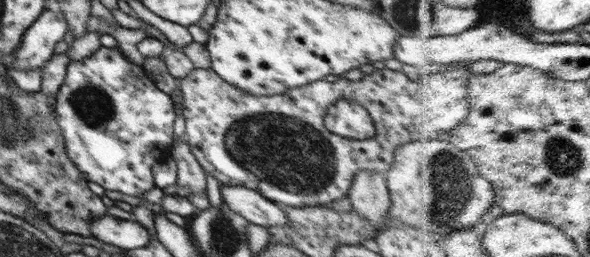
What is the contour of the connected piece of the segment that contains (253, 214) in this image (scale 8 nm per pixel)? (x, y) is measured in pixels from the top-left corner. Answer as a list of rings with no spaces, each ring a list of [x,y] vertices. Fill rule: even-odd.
[[[223,184],[220,190],[223,202],[249,223],[266,228],[287,227],[290,224],[287,213],[281,209],[280,205],[251,188]]]

